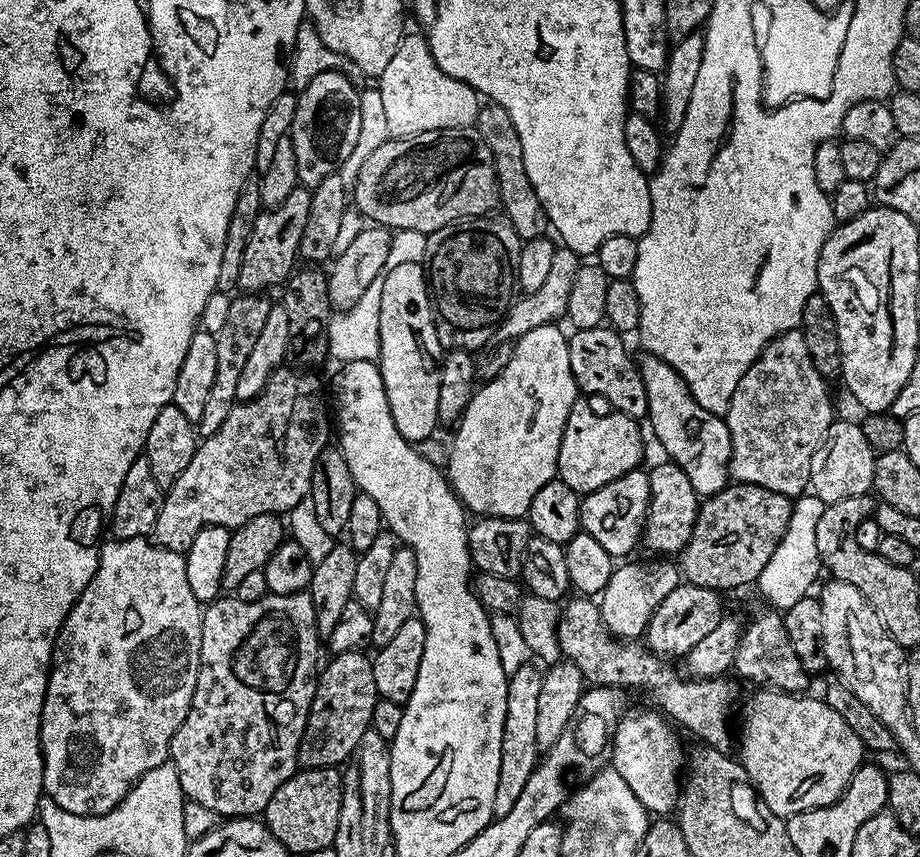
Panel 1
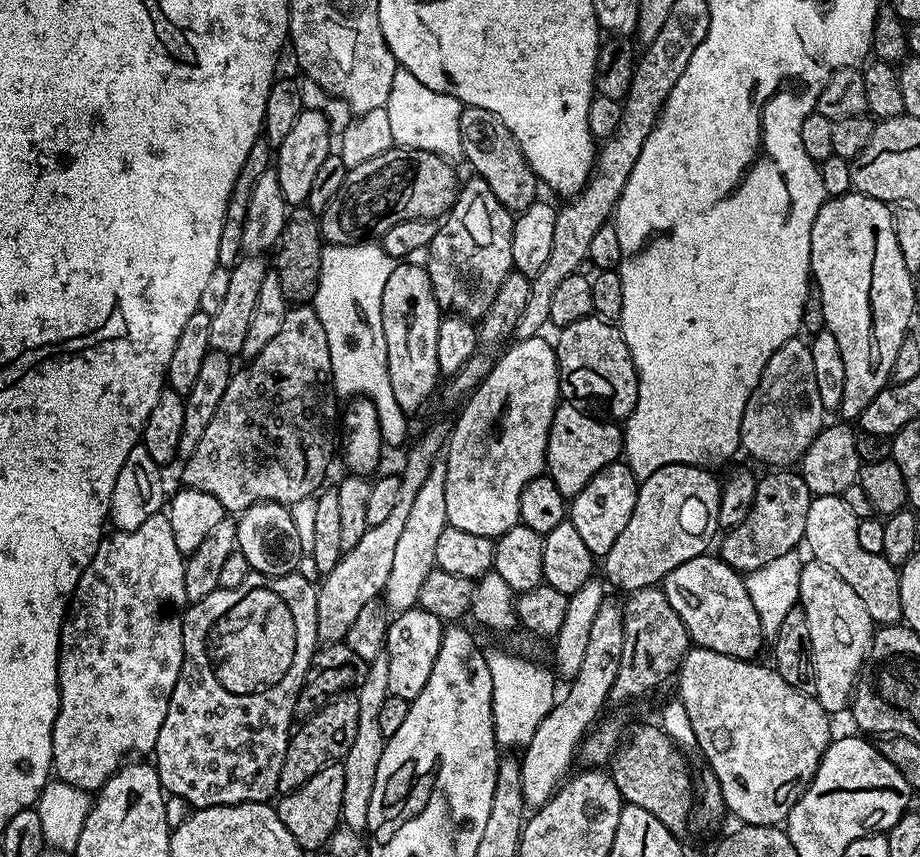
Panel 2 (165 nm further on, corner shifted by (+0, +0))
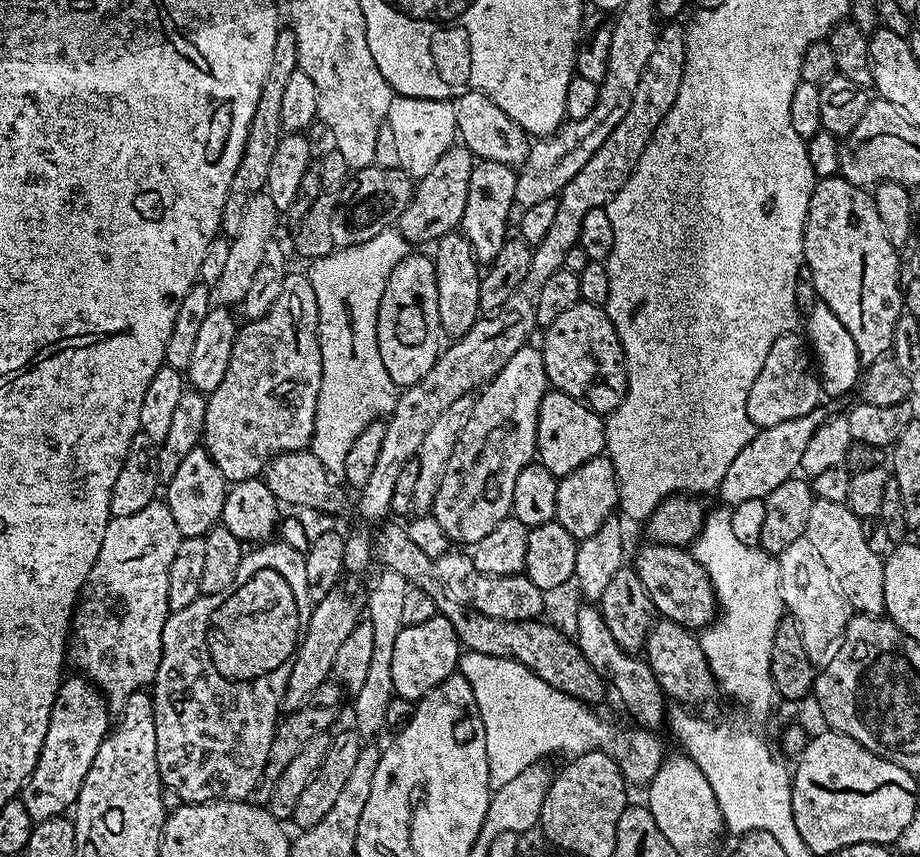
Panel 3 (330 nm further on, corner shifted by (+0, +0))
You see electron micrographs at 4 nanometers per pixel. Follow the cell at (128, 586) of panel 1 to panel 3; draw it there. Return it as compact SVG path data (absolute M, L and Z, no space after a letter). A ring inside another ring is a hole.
M164 502L147 504L138 514L113 516L108 521L102 550L98 550L98 558L94 558L94 566L76 602L66 660L100 689L109 705L122 706L130 694L147 689L156 681L162 658L162 630L170 615L170 568L181 543L178 526L174 526L174 514L170 514Z

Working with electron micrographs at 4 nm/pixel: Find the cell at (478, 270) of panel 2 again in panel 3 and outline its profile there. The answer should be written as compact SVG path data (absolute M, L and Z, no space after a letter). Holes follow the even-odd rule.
M476 160L470 174L470 194L466 198L466 210L462 214L459 231L472 244L477 261L487 266L502 250L505 240L509 239L508 216L512 212L512 199L516 190L517 169L511 164Z

